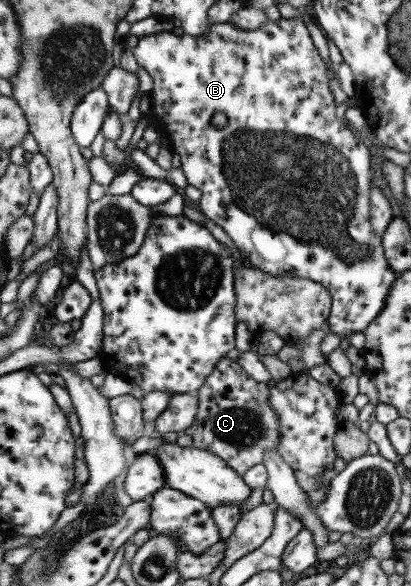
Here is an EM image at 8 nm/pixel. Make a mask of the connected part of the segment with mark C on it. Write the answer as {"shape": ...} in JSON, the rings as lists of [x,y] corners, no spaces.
{"shape":[[[224,358],[217,364],[215,371],[200,387],[199,413],[193,425],[183,431],[194,439],[194,446],[199,449],[217,454],[228,461],[233,469],[236,469],[243,477],[254,465],[263,464],[267,450],[278,451],[280,443],[280,419],[278,413],[272,408],[270,389],[273,382],[259,383],[248,371],[237,363],[237,360]]]}

